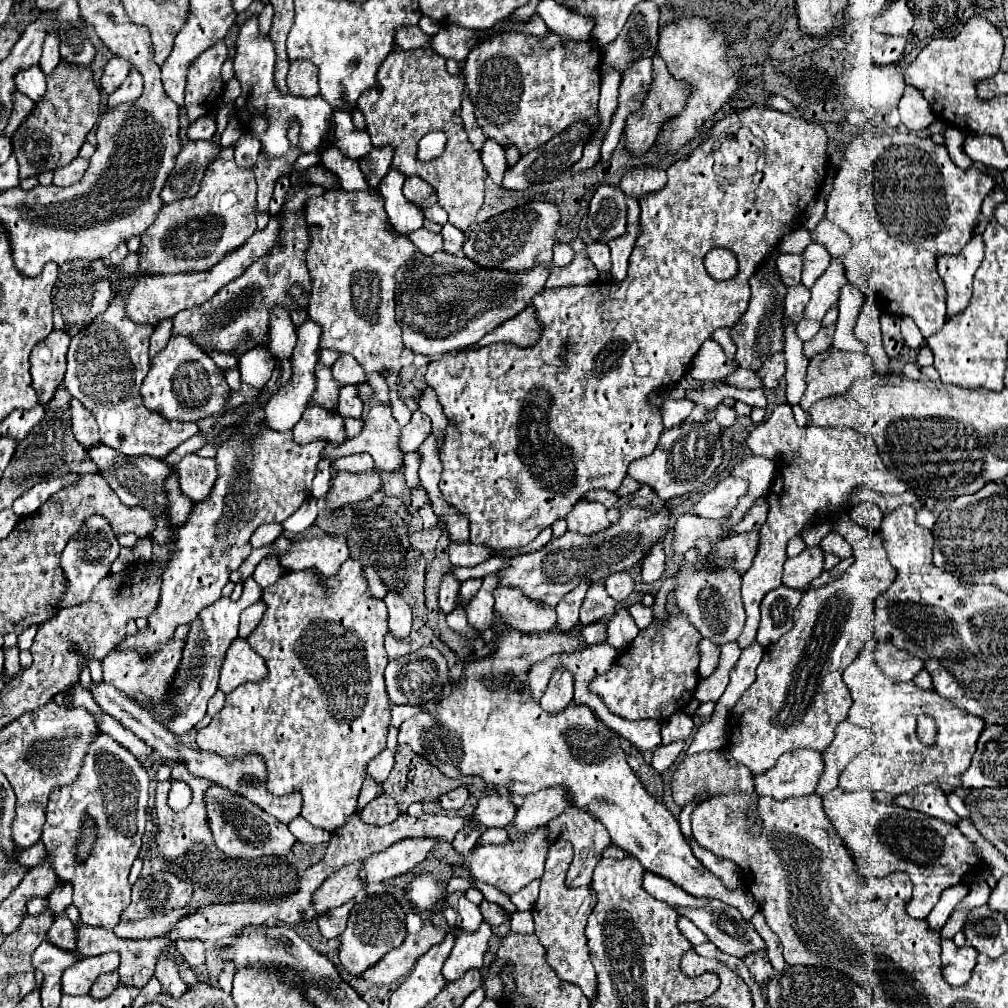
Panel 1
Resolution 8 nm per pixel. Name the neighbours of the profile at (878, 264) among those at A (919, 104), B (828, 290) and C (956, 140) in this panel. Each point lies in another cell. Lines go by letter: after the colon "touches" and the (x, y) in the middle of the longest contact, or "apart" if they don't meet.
A: touches (914, 132)
B: touches (844, 269)
C: touches (954, 163)

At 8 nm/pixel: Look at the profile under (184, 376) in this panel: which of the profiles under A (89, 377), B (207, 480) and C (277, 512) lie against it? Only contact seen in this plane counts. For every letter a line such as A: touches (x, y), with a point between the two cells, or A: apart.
A: touches (152, 409)
B: apart
C: touches (226, 400)

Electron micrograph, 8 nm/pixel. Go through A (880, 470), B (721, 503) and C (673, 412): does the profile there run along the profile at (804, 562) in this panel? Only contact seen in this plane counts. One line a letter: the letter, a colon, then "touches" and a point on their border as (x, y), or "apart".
A: touches (782, 570)
B: apart
C: apart

